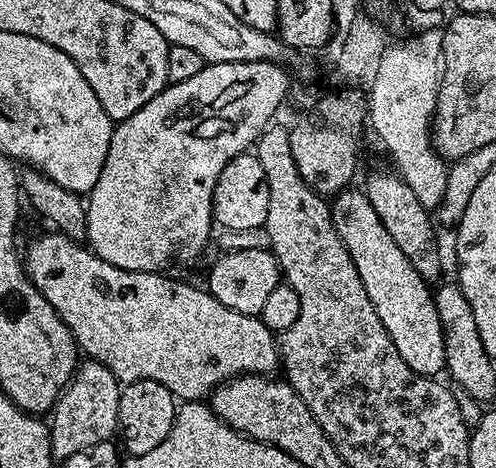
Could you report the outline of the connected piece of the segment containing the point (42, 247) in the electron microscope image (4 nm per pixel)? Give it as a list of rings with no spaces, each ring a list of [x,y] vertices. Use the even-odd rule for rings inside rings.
[[[61,233],[49,234],[36,236],[27,245],[26,251],[24,247],[26,274],[34,282],[36,289],[46,298],[48,305],[52,305],[52,309],[56,309],[56,313],[64,321],[64,325],[68,325],[74,342],[78,344],[79,352],[86,359],[95,359],[100,365],[104,365],[117,377],[119,384],[125,385],[151,379],[168,388],[174,394],[175,400],[202,401],[209,396],[215,387],[225,383],[227,379],[233,379],[235,375],[270,375],[273,372],[273,367],[277,368],[279,366],[280,356],[275,332],[269,331],[262,324],[259,316],[236,313],[236,309],[228,309],[228,305],[220,305],[220,301],[216,301],[216,297],[212,297],[209,290],[202,288],[201,291],[200,288],[193,287],[190,283],[181,283],[178,279],[170,280],[166,276],[166,273],[159,273],[157,271],[129,271],[128,269],[120,269],[116,265],[108,265],[108,261],[104,261],[98,255],[95,255],[89,246],[72,240],[67,235]]]

